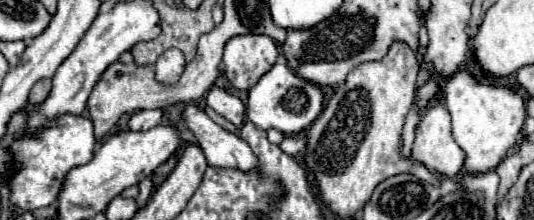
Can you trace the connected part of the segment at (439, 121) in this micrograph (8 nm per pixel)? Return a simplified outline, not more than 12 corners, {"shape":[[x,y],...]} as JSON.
{"shape":[[443,105],[423,111],[411,159],[453,179],[463,151]]}

